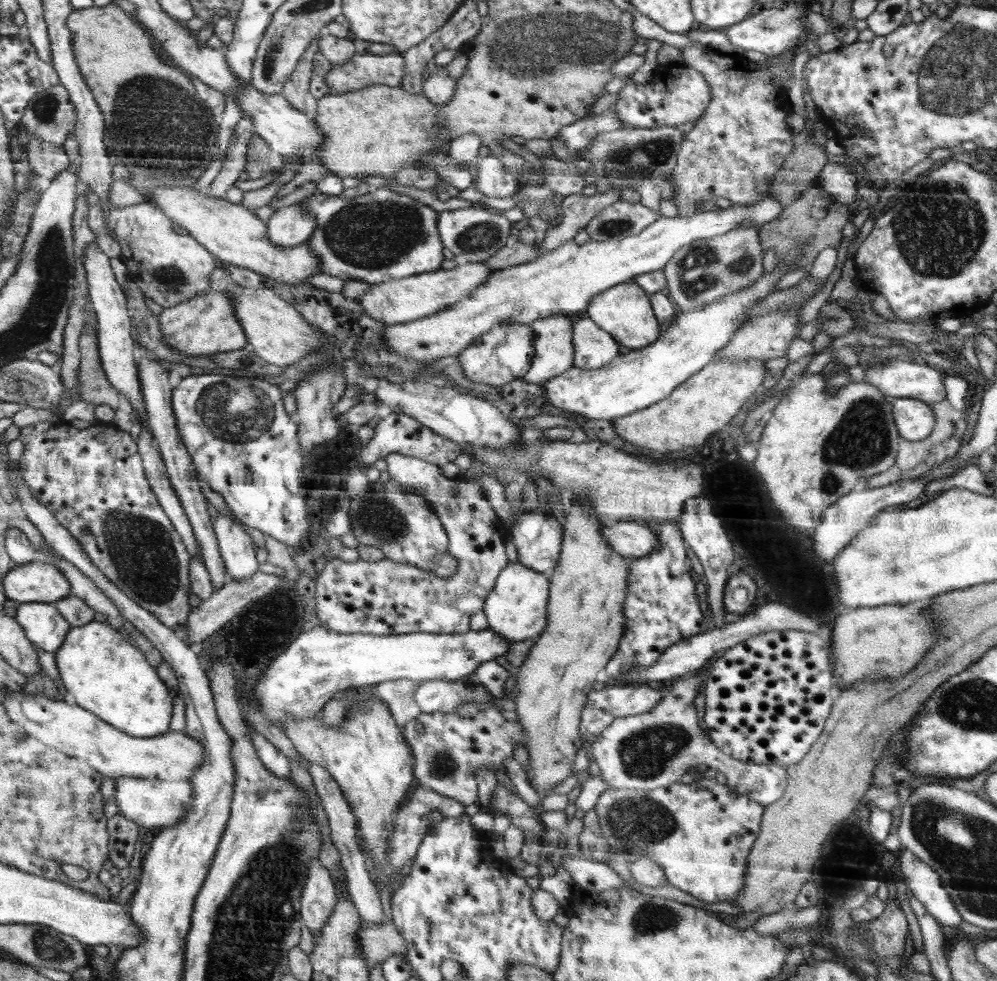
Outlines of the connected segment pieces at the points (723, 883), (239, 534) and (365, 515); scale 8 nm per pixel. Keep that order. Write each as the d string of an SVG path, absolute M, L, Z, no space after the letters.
M702 779L651 791L609 788L594 810L611 852L644 854L662 867L672 886L713 903L731 902L744 891L748 860L760 836L765 807L727 785Z
M218 513L213 528L225 561L228 582L252 578L258 570L252 538L244 532L242 526L234 524L232 515Z
M379 478L375 483L368 484L363 495L352 493L349 517L359 544L380 548L385 558L424 568L426 572L434 572L434 576L442 578L450 578L458 572L457 561L445 552L449 537L440 517L429 507L425 497L403 489L395 480L384 482Z

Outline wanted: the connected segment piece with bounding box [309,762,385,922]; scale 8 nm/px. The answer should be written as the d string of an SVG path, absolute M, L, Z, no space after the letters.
M309 762L309 773L311 774L313 784L317 790L317 796L320 797L321 804L326 811L329 819L329 828L331 830L330 838L334 844L334 848L338 849L340 853L341 866L345 870L347 879L347 888L349 896L352 897L353 903L360 913L361 920L364 922L383 922L385 921L385 914L382 911L382 903L380 903L380 894L377 886L372 883L366 871L365 856L360 846L360 838L358 838L357 822L355 816L342 794L338 783L332 778L332 775L326 768L319 764Z

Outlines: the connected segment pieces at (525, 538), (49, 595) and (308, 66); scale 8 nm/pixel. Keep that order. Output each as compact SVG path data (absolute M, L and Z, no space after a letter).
M537 510L522 513L509 532L518 554L518 562L535 572L550 573L560 560L562 528Z
M45 560L15 565L2 580L7 599L20 603L52 603L68 599L72 587L57 567Z
M322 32L319 33L319 36L312 39L281 91L282 96L286 98L292 108L304 112L304 115L306 115L305 98L309 94L309 82L314 72L312 59L318 50L317 42L321 36Z

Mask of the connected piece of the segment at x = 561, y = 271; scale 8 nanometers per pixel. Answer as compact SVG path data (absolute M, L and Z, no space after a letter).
M770 190L769 194L763 196L763 200L760 202L754 202L753 204L736 204L732 203L732 207L728 209L721 208L720 211L699 211L694 216L690 218L680 218L680 217L658 217L654 222L652 222L651 226L648 226L645 230L642 230L640 234L636 234L636 236L630 236L628 238L624 238L624 240L620 241L603 241L598 243L597 241L589 241L584 245L578 245L574 241L568 241L566 243L562 243L562 246L558 247L556 250L549 252L548 254L544 254L542 256L538 256L538 258L534 259L533 261L528 261L519 265L514 265L505 269L499 269L496 271L492 276L490 276L490 280L484 284L484 286L480 286L477 288L476 291L473 292L469 298L462 299L458 303L454 303L453 306L446 307L444 311L437 312L436 315L430 315L420 320L414 320L414 322L410 321L410 324L398 324L398 326L388 326L388 328L384 328L384 340L386 340L386 346L390 348L390 350L394 350L394 352L398 352L402 358L408 358L408 360L418 360L418 362L431 362L438 359L445 359L448 356L456 357L462 351L465 351L472 343L476 342L478 339L481 338L486 332L490 331L494 327L500 327L501 324L506 324L507 322L513 322L514 324L532 324L540 319L548 318L549 316L554 315L568 315L571 317L575 317L576 315L580 315L586 311L587 306L591 299L593 299L596 295L600 295L601 292L608 290L620 283L625 283L628 280L632 280L633 277L638 275L645 275L646 272L652 271L660 271L661 268L664 268L664 265L671 259L671 256L674 256L674 253L682 246L688 246L692 242L702 239L702 238L714 238L716 236L721 236L722 234L726 234L730 230L735 230L738 227L744 226L745 224L758 224L761 227L764 224L768 224L771 220L778 217L779 214L784 210L781 202L771 196L772 190Z

